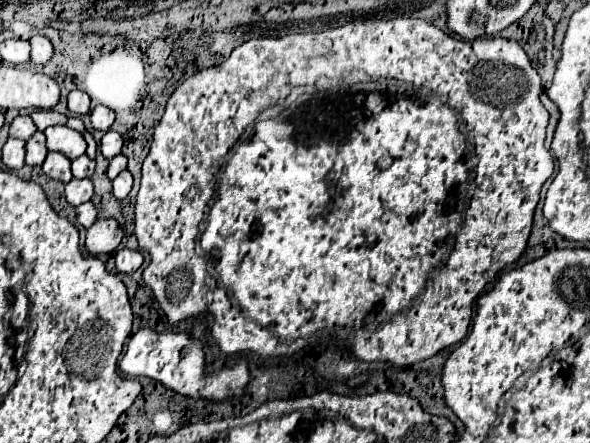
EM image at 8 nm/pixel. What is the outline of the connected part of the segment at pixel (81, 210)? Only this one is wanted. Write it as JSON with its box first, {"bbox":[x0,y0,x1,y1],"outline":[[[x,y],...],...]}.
{"bbox":[76,202,96,228],"outline":[[[92,202],[80,204],[76,208],[76,218],[78,218],[78,224],[82,224],[84,228],[90,228],[96,222],[96,208],[94,208],[94,204]]]}

